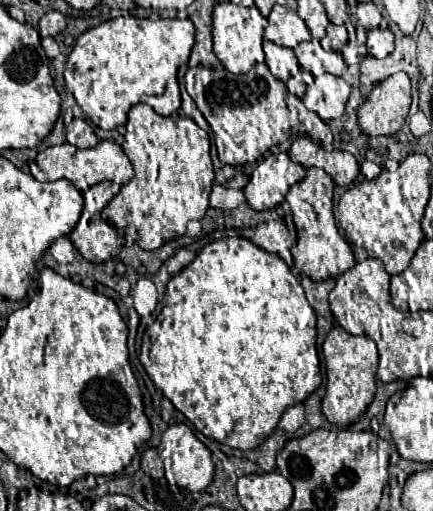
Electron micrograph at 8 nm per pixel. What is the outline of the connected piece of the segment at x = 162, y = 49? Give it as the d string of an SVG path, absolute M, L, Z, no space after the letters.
M113 18L83 32L67 58L65 82L89 120L113 130L127 122L131 106L145 102L157 114L171 116L181 106L177 68L189 60L195 26L189 18Z

